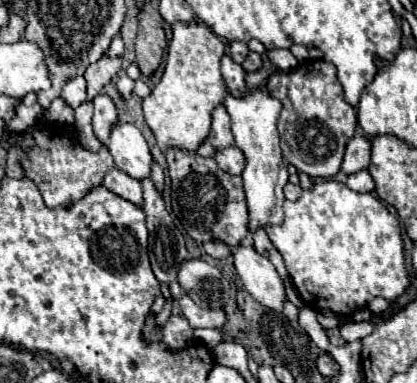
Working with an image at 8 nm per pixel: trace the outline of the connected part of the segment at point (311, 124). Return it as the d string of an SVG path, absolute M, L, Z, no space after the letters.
M307 60L289 74L273 72L269 90L283 102L277 126L285 160L311 178L335 176L341 168L345 146L357 130L357 110L345 102L335 66L325 60Z

